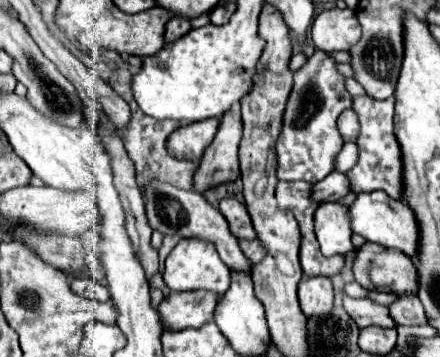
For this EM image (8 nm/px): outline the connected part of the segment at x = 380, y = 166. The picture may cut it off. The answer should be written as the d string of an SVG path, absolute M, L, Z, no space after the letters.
M360 95L352 99L352 109L358 115L360 131L356 137L358 145L358 163L346 173L350 187L354 193L362 191L386 191L390 197L402 197L402 183L400 183L400 145L392 131L392 117L394 117L394 97L376 101L368 95Z

